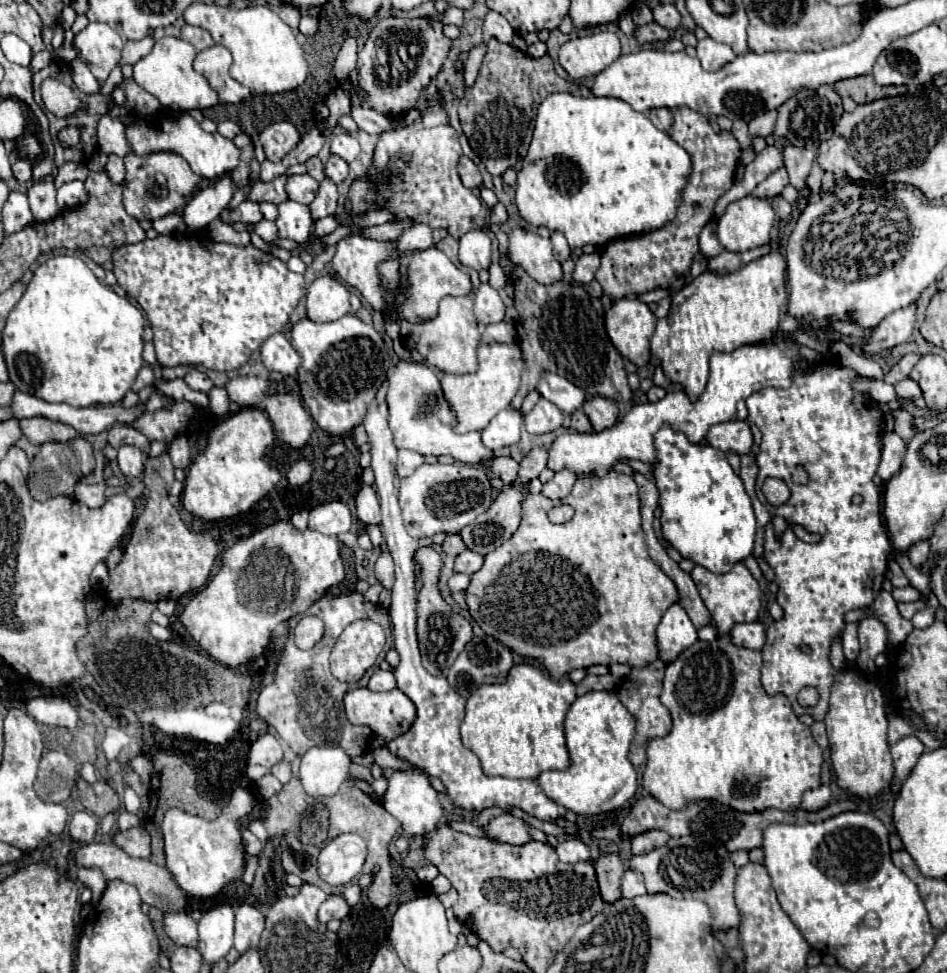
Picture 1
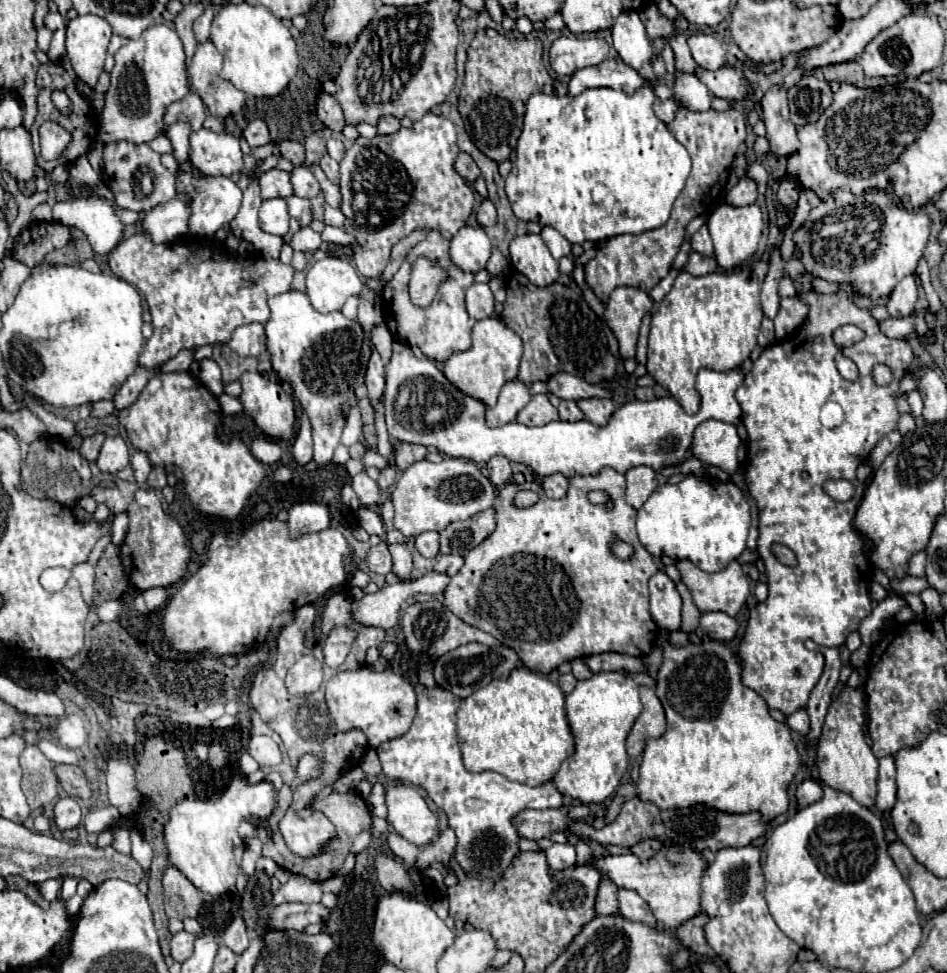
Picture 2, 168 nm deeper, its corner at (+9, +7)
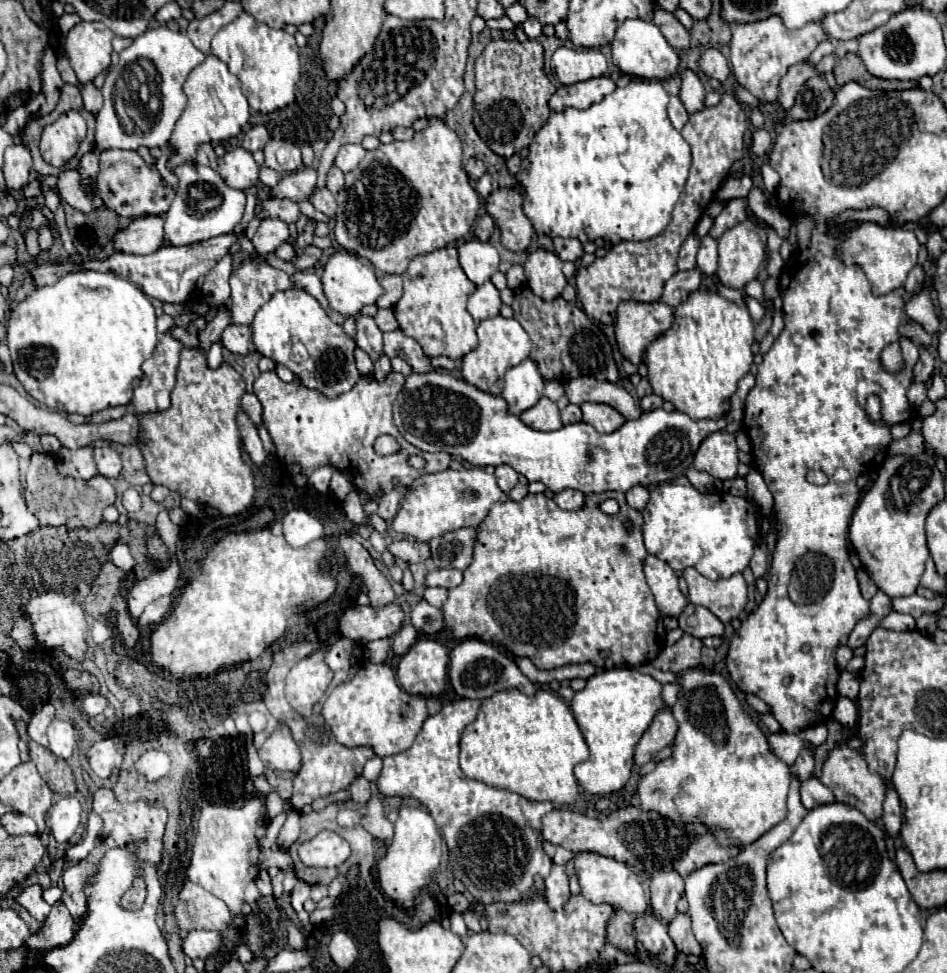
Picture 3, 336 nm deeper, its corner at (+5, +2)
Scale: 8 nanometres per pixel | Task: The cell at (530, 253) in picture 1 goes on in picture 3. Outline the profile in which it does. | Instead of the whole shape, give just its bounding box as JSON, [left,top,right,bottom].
[524,249,566,301]

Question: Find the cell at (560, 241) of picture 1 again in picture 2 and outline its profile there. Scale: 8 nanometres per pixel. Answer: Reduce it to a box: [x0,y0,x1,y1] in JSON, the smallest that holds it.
[540,226,570,260]

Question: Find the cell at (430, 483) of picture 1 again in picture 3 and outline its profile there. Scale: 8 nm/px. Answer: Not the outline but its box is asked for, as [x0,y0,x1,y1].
[392,467,508,541]

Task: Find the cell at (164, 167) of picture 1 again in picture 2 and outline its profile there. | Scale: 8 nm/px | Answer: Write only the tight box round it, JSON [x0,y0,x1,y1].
[104,142,176,212]

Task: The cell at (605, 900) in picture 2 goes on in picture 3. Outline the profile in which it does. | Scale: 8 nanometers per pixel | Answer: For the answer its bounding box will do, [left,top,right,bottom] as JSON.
[606,909,636,955]

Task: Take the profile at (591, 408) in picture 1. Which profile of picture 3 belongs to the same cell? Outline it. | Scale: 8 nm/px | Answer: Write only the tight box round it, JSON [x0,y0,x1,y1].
[580,403,626,433]

